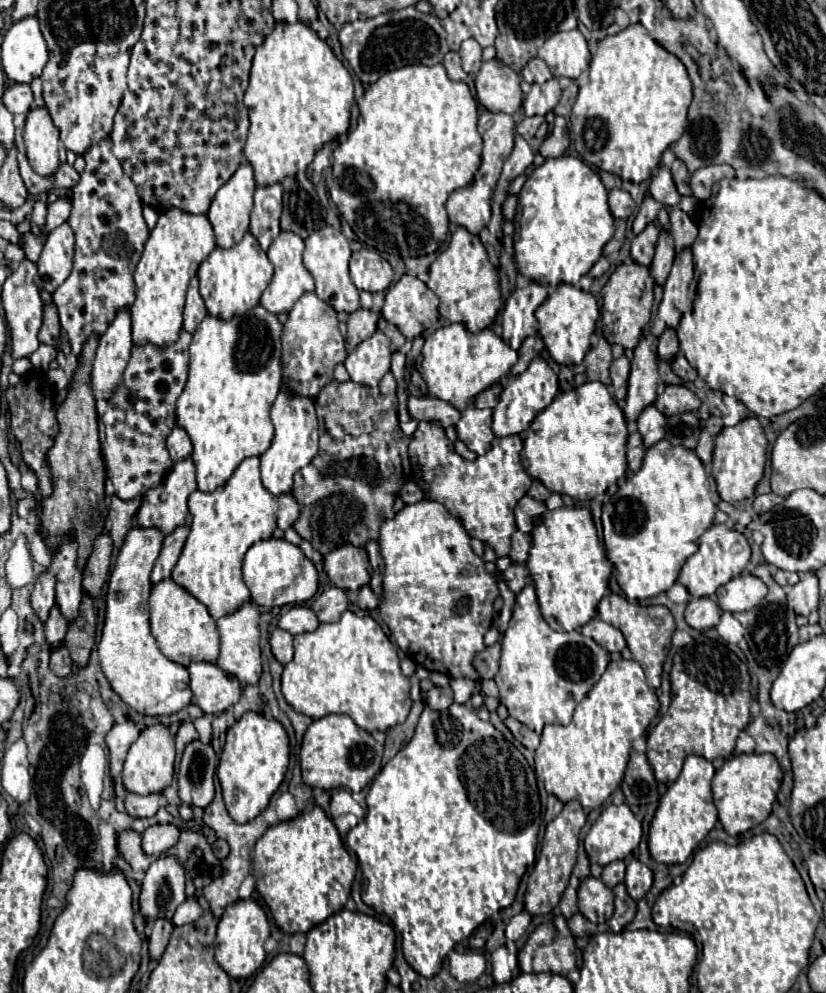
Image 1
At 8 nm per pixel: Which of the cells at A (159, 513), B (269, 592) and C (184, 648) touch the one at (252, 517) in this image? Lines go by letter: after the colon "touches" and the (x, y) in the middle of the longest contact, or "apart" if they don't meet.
A: touches (188, 507)
B: touches (242, 563)
C: touches (193, 597)

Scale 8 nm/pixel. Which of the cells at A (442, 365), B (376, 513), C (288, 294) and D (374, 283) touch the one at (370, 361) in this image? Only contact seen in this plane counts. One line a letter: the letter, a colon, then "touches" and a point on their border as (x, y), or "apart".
A: apart
B: touches (359, 383)
C: apart
D: apart

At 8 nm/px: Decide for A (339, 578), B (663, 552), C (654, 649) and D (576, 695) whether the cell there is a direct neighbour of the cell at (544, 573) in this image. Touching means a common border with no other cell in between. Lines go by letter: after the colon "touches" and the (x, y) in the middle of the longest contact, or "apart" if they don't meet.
A: apart
B: touches (607, 558)
C: touches (599, 602)
D: touches (543, 616)

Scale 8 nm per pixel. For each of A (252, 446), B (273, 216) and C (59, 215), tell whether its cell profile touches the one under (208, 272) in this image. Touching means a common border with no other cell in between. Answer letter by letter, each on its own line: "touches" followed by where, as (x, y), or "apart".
A: touches (234, 315)
B: touches (257, 241)
C: apart

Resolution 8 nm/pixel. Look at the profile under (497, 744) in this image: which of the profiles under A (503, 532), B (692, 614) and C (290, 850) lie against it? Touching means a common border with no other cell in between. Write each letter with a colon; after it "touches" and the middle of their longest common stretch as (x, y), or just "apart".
A: apart
B: apart
C: touches (351, 853)

